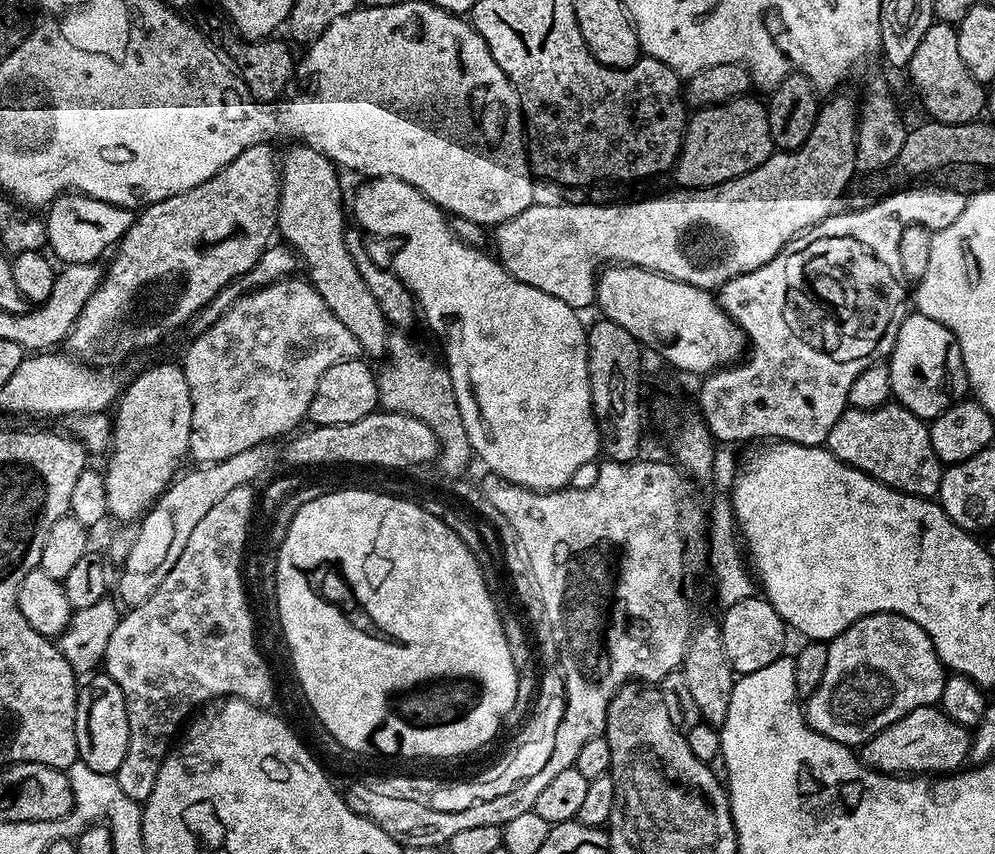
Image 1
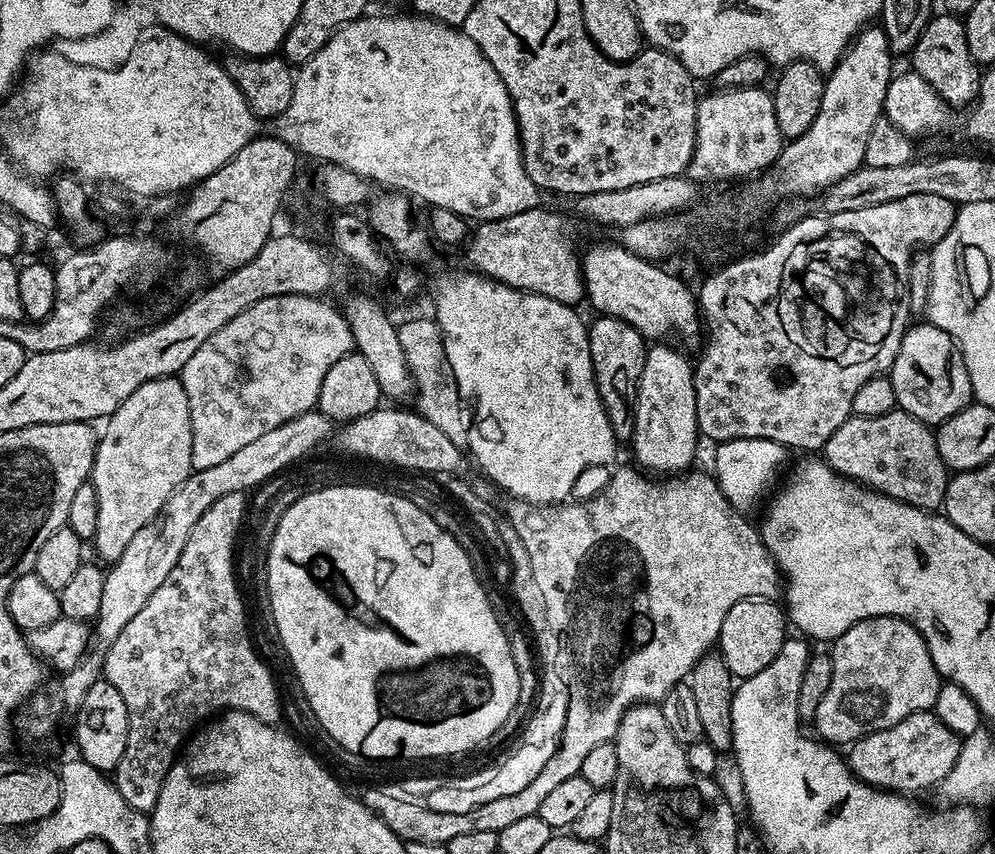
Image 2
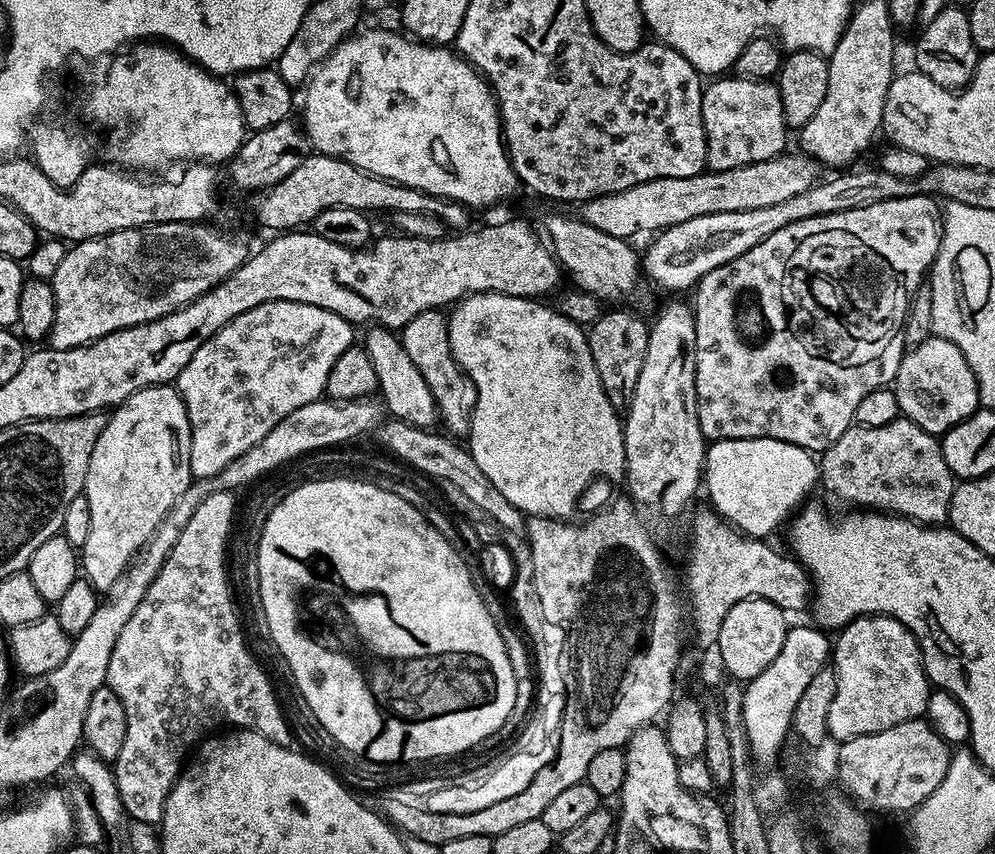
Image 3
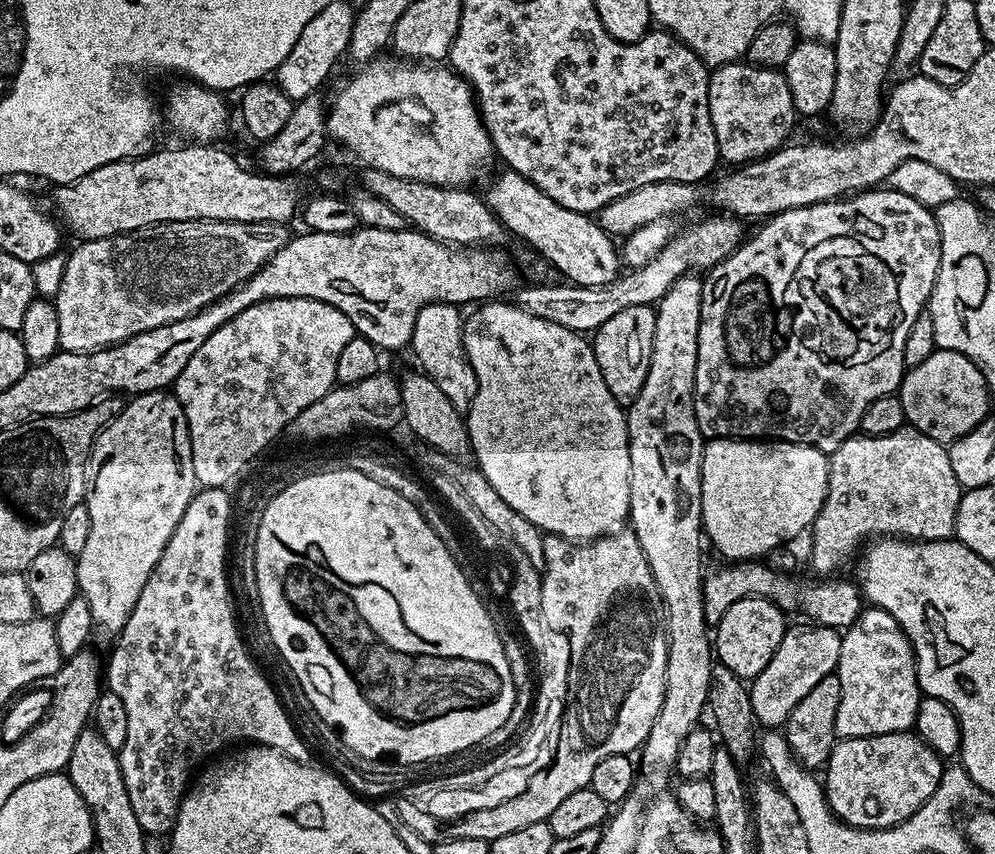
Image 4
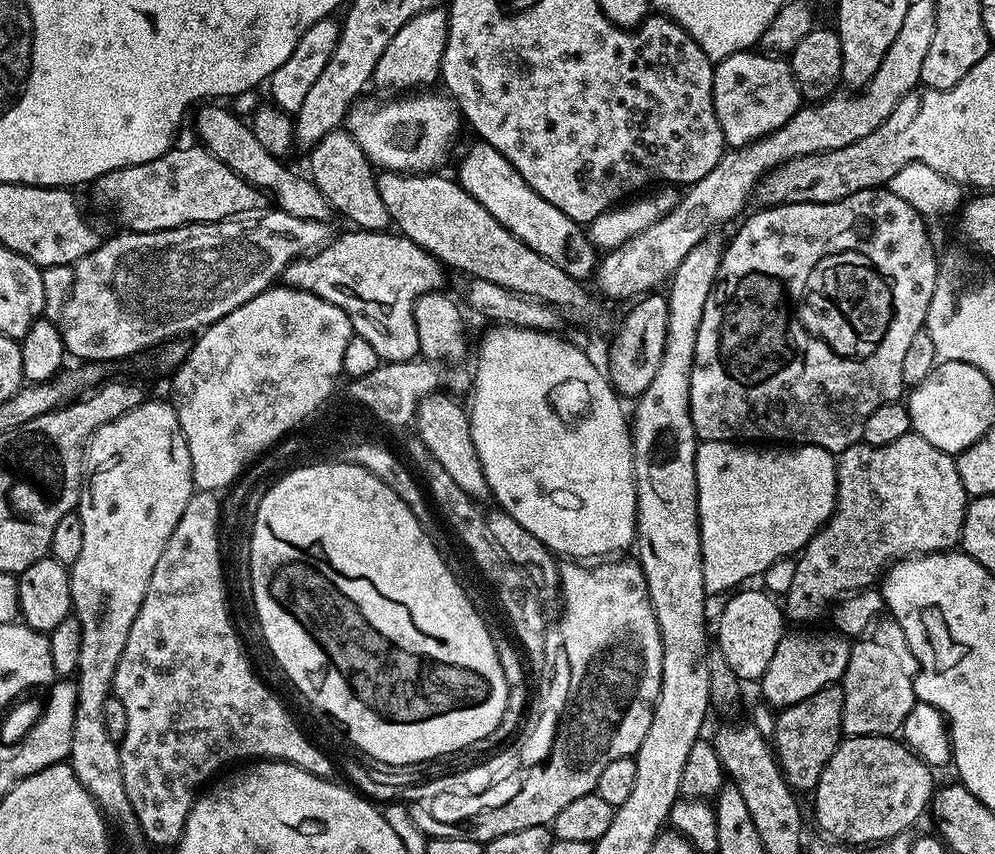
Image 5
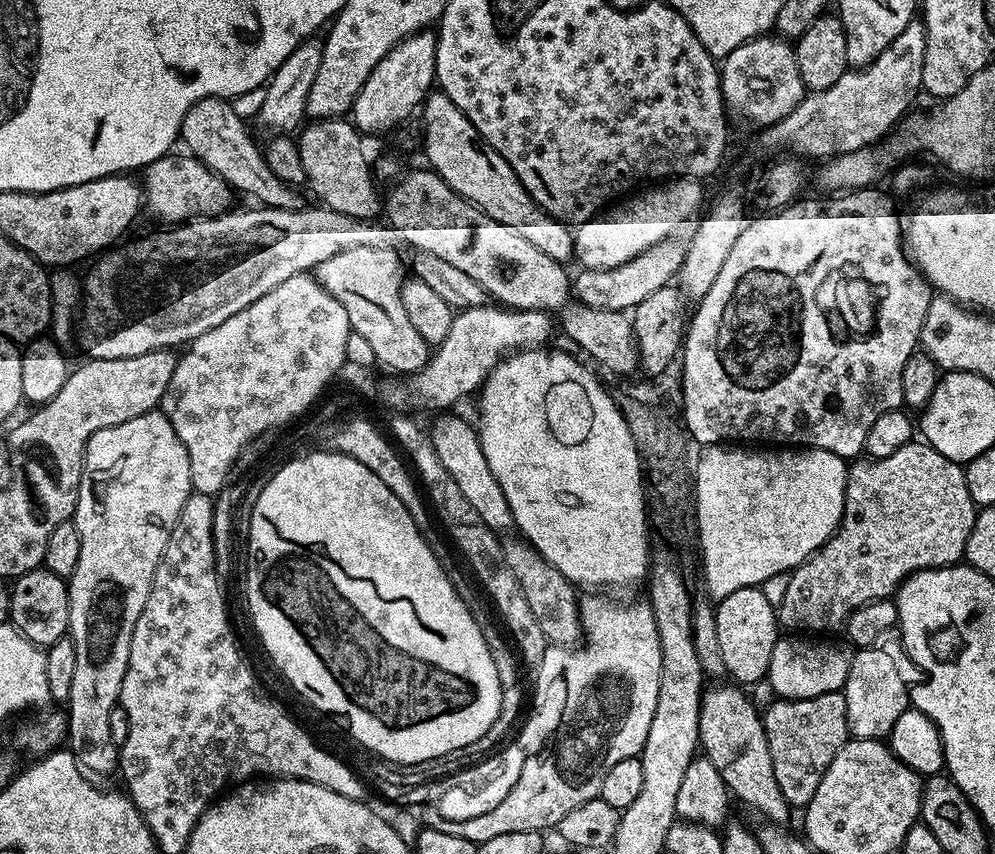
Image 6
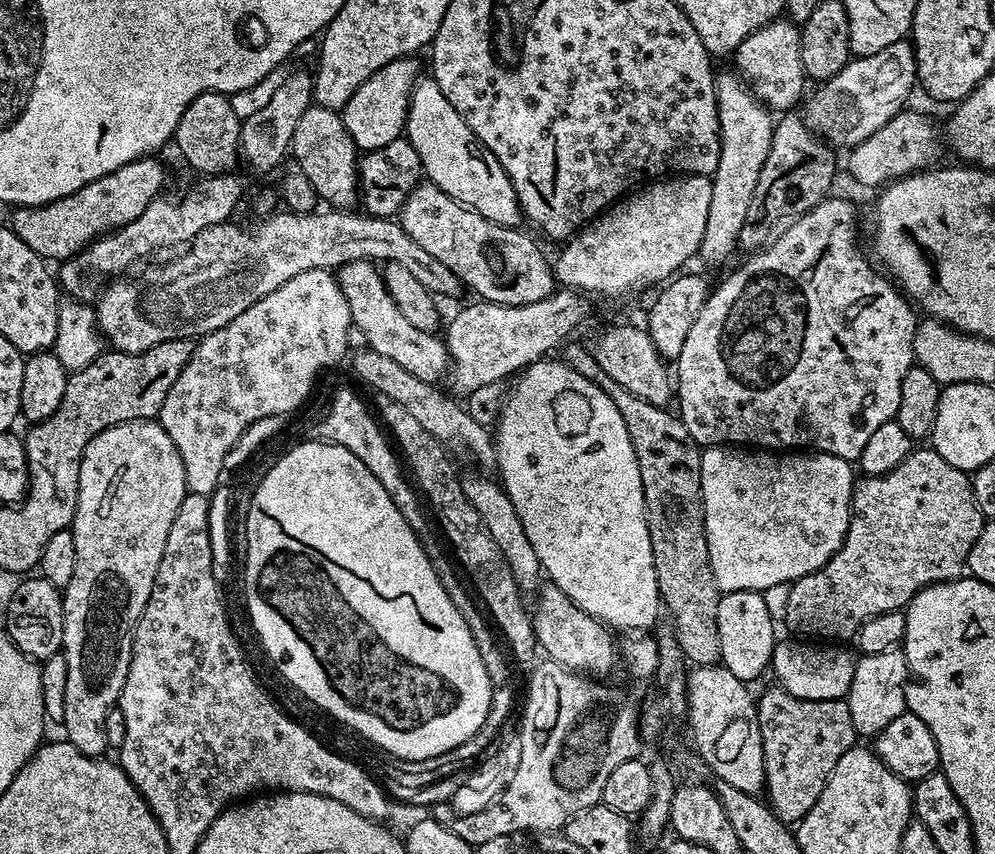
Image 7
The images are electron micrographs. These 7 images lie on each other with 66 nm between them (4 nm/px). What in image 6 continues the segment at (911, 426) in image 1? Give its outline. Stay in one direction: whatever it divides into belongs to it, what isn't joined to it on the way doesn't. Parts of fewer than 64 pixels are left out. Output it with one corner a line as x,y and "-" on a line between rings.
913,442
906,446
898,446
898,450
894,450
894,454
877,460
857,459
848,469
844,513
840,519
840,525
836,527
836,533
809,560
799,564
790,573
790,586
786,589
786,598
782,598
782,602
778,605
779,627
781,629
788,628
784,630
792,634
824,634
820,632
832,632
835,628
843,629
851,612
858,610
863,604
895,597
897,588
914,573
927,568
950,568
954,564
961,563
964,560
964,551
966,550
966,542
970,538
970,530
974,530
977,511
978,506
970,498
970,490
966,486
964,468
954,463
950,458
938,454
938,450
934,450
928,444

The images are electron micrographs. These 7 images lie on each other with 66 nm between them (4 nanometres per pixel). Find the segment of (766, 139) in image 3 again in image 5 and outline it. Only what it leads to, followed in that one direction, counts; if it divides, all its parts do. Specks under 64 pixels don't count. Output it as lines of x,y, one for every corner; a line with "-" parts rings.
760,50
730,54
712,69
712,97
718,126
722,126
724,143
729,149
741,148
790,122
792,115
802,107
802,97
792,77
792,65
787,59

